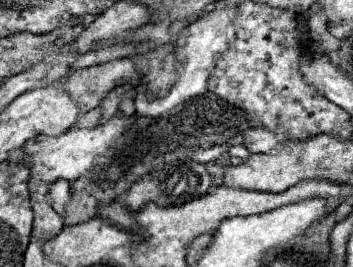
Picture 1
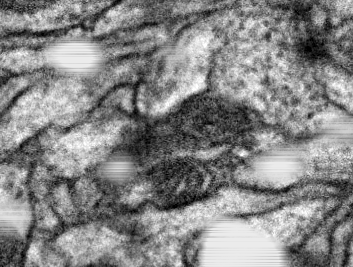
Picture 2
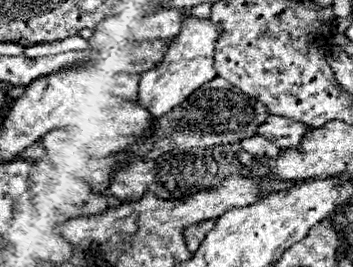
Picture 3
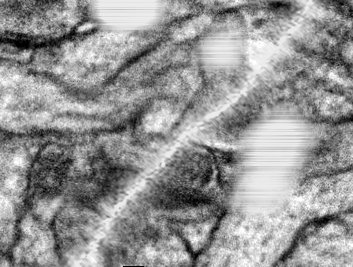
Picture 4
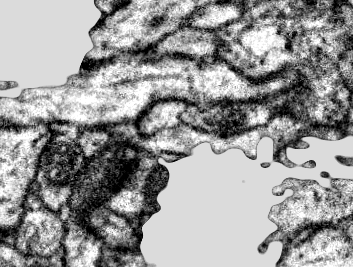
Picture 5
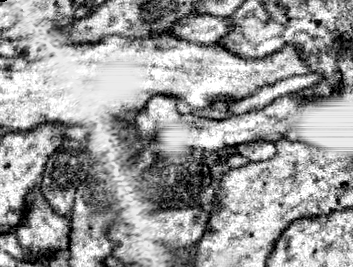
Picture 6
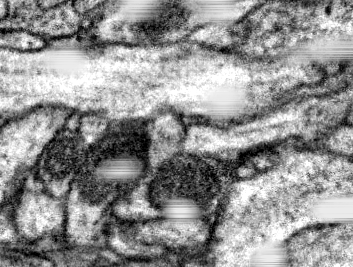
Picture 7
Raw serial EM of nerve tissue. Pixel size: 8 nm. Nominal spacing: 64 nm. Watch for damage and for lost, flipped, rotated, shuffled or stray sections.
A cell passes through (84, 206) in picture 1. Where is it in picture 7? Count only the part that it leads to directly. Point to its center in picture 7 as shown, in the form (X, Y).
(91, 128)

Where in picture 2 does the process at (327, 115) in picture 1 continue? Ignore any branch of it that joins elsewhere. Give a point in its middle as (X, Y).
(266, 66)

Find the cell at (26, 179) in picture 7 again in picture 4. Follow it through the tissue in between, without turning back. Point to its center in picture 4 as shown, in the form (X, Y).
(37, 246)

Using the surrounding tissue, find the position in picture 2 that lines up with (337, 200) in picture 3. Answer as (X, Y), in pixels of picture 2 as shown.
(332, 209)

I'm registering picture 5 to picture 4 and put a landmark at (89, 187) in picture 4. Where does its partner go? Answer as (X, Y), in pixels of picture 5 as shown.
(96, 179)

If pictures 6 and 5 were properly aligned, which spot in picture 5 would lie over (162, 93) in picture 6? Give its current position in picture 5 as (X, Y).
(167, 103)

